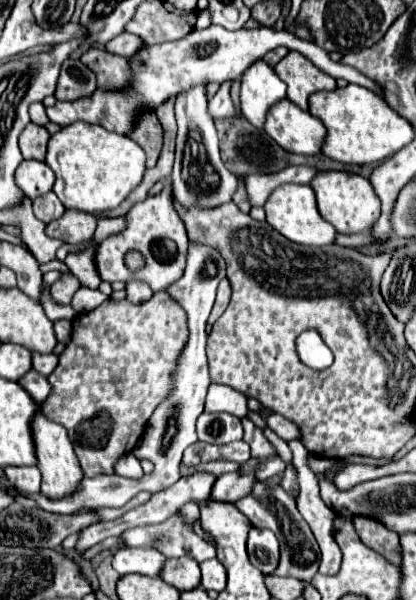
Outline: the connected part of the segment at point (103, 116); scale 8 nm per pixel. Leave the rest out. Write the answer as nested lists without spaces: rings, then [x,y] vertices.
[[[209,26],[205,30],[191,30],[185,38],[177,42],[163,42],[157,46],[145,46],[141,48],[131,60],[129,60],[129,82],[123,88],[97,88],[89,98],[77,98],[73,102],[57,102],[55,106],[47,108],[47,116],[51,122],[59,126],[73,124],[77,120],[87,124],[99,124],[109,132],[117,134],[131,134],[133,126],[137,124],[137,118],[145,112],[155,112],[157,106],[165,104],[169,98],[177,98],[177,94],[183,94],[185,90],[191,90],[193,86],[207,86],[211,82],[225,82],[231,78],[241,78],[241,74],[259,58],[263,58],[269,50],[277,46],[287,46],[289,50],[297,50],[303,56],[307,56],[315,66],[319,66],[325,74],[333,78],[345,78],[347,82],[365,86],[377,94],[383,96],[381,88],[365,78],[361,72],[357,72],[351,66],[343,66],[341,62],[333,62],[325,50],[315,46],[313,42],[301,42],[295,34],[281,30],[275,32],[271,28],[259,28],[259,30],[237,30],[229,32],[221,26]]]

